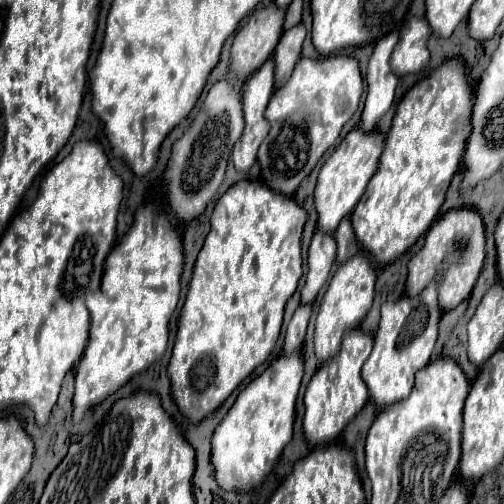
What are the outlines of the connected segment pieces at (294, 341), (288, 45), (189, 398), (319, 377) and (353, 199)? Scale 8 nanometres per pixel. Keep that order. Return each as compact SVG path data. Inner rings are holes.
M301 305L289 327L287 327L287 333L285 333L285 345L283 345L283 351L289 355L293 351L299 351L303 347L303 341L305 341L305 331L307 331L307 323L309 323L309 317L311 317L311 305Z
M301 23L281 35L281 39L275 47L275 53L271 57L275 63L275 87L277 89L283 87L287 83L287 79L291 77L291 71L301 57L303 39L305 39L305 27Z
M239 181L215 203L211 231L199 251L189 283L187 299L179 315L179 331L167 365L171 393L179 411L193 423L201 423L249 377L273 351L283 323L287 299L295 293L303 275L301 233L307 221L305 209L291 197L275 193L261 181Z
M351 329L343 337L343 347L339 355L333 361L323 363L313 379L307 385L305 391L305 417L303 417L303 431L305 439L311 445L329 445L335 441L345 425L363 409L363 405L369 399L369 391L365 381L361 379L361 367L365 359L371 355L373 349L373 337L359 331ZM335 361L337 361L337 371L335 371Z
M353 129L345 135L341 145L331 153L331 157L323 163L319 177L317 177L317 187L315 187L315 207L317 207L317 229L323 233L335 233L337 225L345 215L349 215L357 201L361 199L369 179L377 171L377 161L381 157L381 151L385 147L385 137L377 131L373 133L363 133L361 129Z

